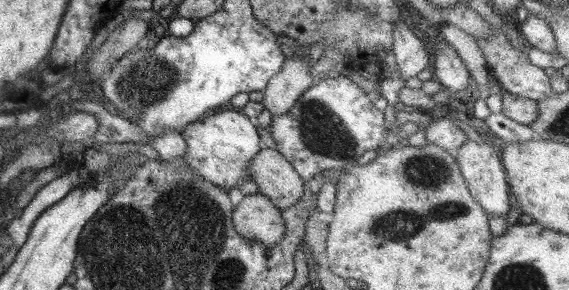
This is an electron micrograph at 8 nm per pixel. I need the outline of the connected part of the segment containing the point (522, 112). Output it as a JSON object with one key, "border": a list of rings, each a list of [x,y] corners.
{"border":[[[488,73],[488,85],[497,85],[500,88],[498,95],[502,98],[503,110],[501,113],[520,123],[521,125],[530,126],[538,118],[538,104],[534,100],[523,98],[518,95],[514,95],[509,91],[506,91],[502,85],[492,76],[492,73]]]}

